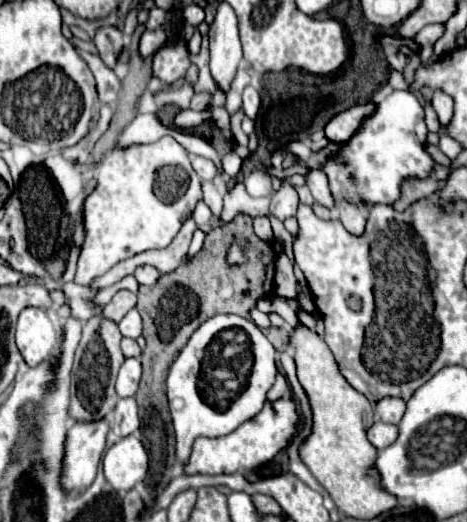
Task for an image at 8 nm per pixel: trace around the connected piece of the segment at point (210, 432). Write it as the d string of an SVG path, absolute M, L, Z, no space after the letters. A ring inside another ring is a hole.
M218 314L218 316L210 318L210 320L206 320L190 336L190 340L186 342L186 346L182 348L182 352L174 360L174 364L170 368L170 374L168 374L168 400L170 400L170 412L172 412L172 420L174 420L174 430L176 430L176 454L178 454L178 460L182 464L188 462L192 442L198 436L208 436L208 438L224 436L224 434L230 434L232 430L236 430L240 424L252 420L264 408L266 394L272 388L276 374L278 374L278 370L276 370L276 350L252 320L246 320L246 318L236 316L236 314ZM222 332L226 332L228 336L246 336L248 344L250 344L250 352L252 352L252 368L250 368L250 374L246 376L244 390L228 404L226 410L218 410L218 408L210 406L200 396L200 390L198 390L198 378L202 374L202 360L206 356L206 350L212 344L212 340Z

